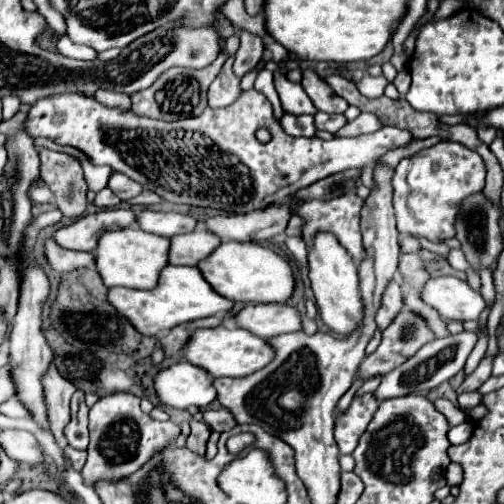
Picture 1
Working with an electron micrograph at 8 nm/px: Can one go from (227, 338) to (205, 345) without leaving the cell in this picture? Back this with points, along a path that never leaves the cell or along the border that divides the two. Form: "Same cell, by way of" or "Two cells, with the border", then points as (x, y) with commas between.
Same cell, by way of (216, 344)

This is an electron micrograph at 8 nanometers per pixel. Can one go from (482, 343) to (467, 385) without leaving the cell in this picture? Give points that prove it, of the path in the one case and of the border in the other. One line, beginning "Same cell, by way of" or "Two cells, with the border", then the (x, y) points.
Two cells, with the border (465, 377), (471, 375), (471, 373), (473, 373), (473, 371), (477, 369), (477, 365), (481, 363), (481, 359), (484, 358)

